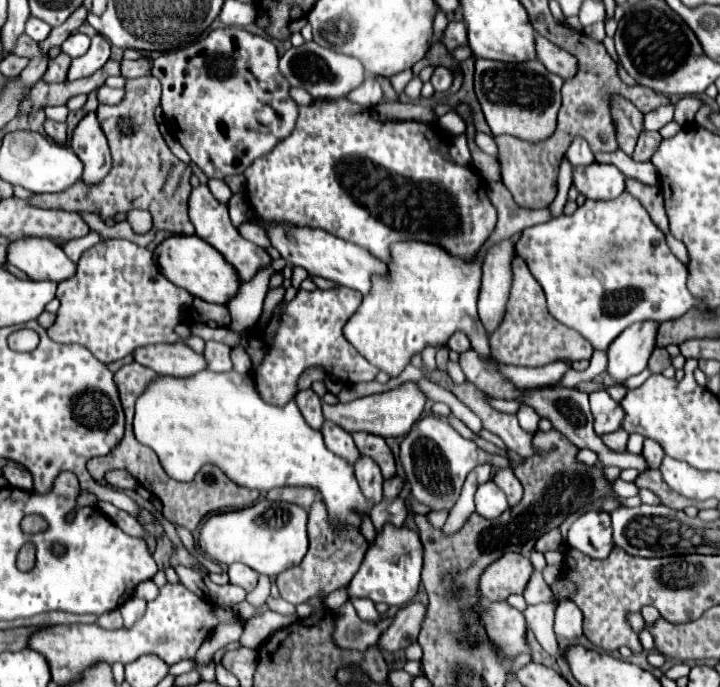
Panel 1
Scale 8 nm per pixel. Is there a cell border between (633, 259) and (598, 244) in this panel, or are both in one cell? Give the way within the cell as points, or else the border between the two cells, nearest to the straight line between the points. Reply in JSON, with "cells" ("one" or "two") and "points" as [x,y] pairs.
{"cells":"one","points":[[617,249]]}

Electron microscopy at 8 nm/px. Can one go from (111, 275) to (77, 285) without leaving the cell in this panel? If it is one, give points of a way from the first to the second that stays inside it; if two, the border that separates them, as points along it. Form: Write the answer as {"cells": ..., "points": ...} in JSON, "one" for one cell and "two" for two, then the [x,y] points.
{"cells":"one","points":[[91,282]]}

